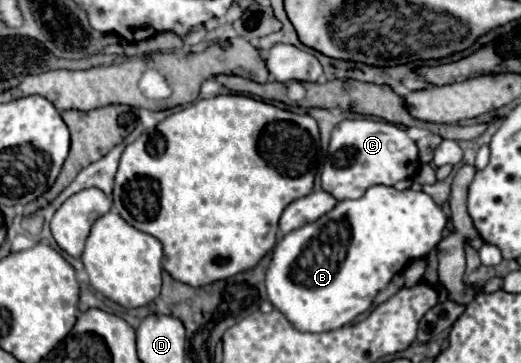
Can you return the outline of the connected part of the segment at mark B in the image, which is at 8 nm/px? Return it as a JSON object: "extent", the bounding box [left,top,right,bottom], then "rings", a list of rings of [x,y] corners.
{"extent":[266,185,448,333],"rings":[[[374,185],[360,199],[346,199],[322,215],[318,221],[308,223],[284,235],[272,255],[266,271],[266,293],[274,309],[278,309],[298,331],[324,333],[348,325],[356,315],[364,313],[378,291],[400,273],[410,259],[420,259],[430,253],[442,239],[448,219],[442,209],[424,191],[396,191],[394,187]]]}

